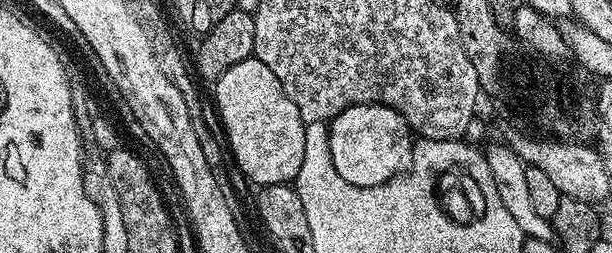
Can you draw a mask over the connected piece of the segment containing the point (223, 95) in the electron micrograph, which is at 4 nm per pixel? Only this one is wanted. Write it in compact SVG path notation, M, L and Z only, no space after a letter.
M253 57L238 61L238 65L230 65L226 73L214 80L214 87L216 111L224 126L223 138L241 173L260 187L275 183L291 184L296 180L306 153L306 124L298 113L298 105L286 97L282 81L278 81L278 77L274 77L274 73L270 73L268 66L262 65L260 59Z

